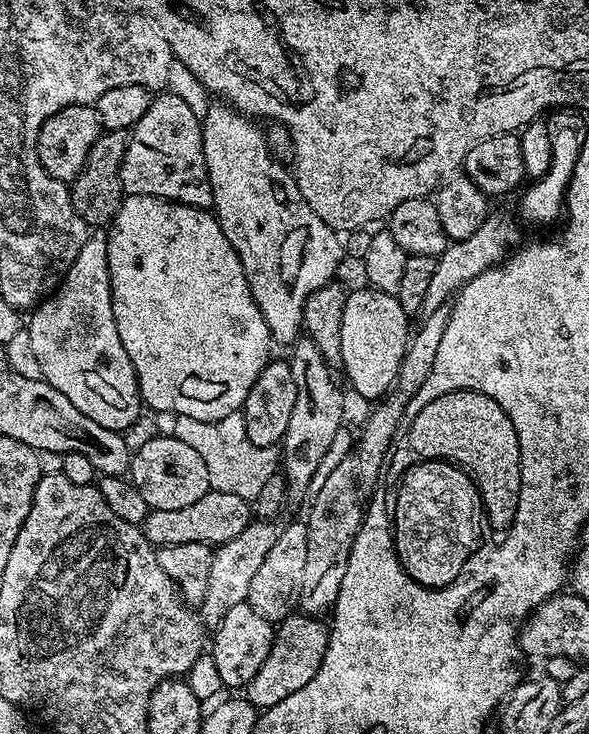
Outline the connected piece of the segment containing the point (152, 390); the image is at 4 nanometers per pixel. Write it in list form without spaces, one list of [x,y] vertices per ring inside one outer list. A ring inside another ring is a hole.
[[[125,195],[124,201],[120,203],[116,219],[112,221],[106,235],[110,258],[114,322],[118,326],[118,338],[122,338],[122,346],[126,346],[126,354],[130,354],[130,362],[134,362],[141,401],[147,407],[149,404],[156,412],[172,412],[173,417],[198,418],[202,422],[214,422],[240,412],[246,402],[246,394],[250,394],[250,386],[254,386],[254,378],[258,378],[258,374],[262,374],[262,370],[268,365],[270,359],[268,347],[273,347],[274,341],[268,332],[266,318],[262,318],[262,310],[258,310],[250,294],[250,286],[246,282],[242,262],[234,246],[230,246],[226,234],[222,234],[222,226],[217,222],[215,215],[203,208],[175,204],[172,200],[163,200],[153,196]]]

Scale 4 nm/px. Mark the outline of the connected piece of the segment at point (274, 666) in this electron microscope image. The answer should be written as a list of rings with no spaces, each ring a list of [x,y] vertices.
[[[291,614],[279,621],[274,628],[270,654],[266,654],[266,662],[262,662],[258,674],[250,678],[246,699],[257,710],[263,710],[302,690],[318,674],[318,666],[328,649],[328,630],[329,625],[323,619],[307,614]]]

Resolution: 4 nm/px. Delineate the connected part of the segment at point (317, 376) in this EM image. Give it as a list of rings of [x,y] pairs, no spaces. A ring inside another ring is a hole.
[[[307,338],[297,339],[288,360],[290,370],[294,370],[294,382],[298,386],[298,398],[294,402],[294,414],[290,414],[290,426],[282,441],[282,473],[293,493],[304,492],[313,487],[312,479],[321,470],[331,444],[335,442],[335,432],[343,425],[342,402],[344,392],[336,385],[333,369],[318,354],[318,346]]]

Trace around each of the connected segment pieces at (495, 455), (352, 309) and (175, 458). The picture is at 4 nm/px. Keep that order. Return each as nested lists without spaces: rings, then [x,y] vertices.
[[[466,391],[444,394],[419,411],[406,444],[421,460],[446,460],[464,469],[480,491],[489,527],[501,532],[511,527],[520,497],[520,447],[514,422],[494,398]]]
[[[363,286],[348,292],[342,318],[342,370],[350,380],[349,387],[369,402],[377,401],[395,385],[402,358],[408,349],[412,327],[401,302],[390,292]]]
[[[165,434],[165,436],[156,436],[153,440],[148,440],[140,449],[135,449],[130,465],[130,479],[132,485],[146,498],[149,509],[158,510],[182,510],[182,506],[194,506],[202,494],[209,492],[208,475],[206,474],[206,462],[202,462],[198,450],[194,446],[186,446],[176,436]]]

